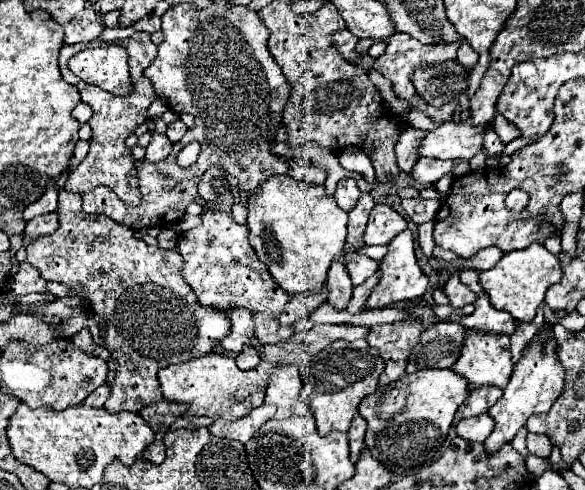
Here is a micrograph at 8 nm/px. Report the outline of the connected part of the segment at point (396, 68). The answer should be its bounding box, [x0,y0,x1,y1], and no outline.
[375,32,461,122]

